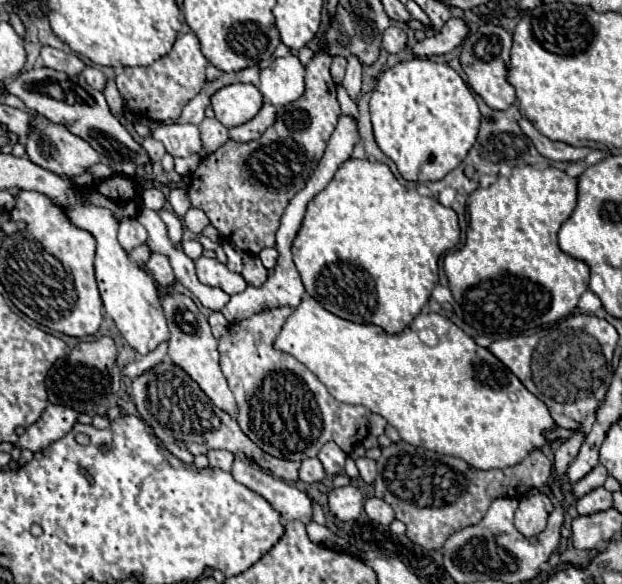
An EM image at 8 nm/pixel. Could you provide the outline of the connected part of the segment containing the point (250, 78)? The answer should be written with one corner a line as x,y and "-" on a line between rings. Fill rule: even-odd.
251,66
251,68
245,68
245,70
237,72
235,74
235,82
249,82
249,84
257,86
257,82
259,82
259,68

